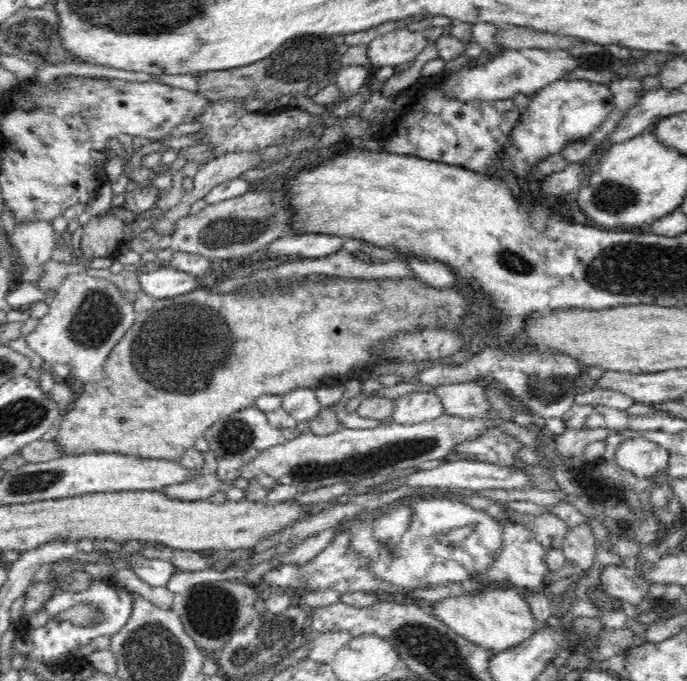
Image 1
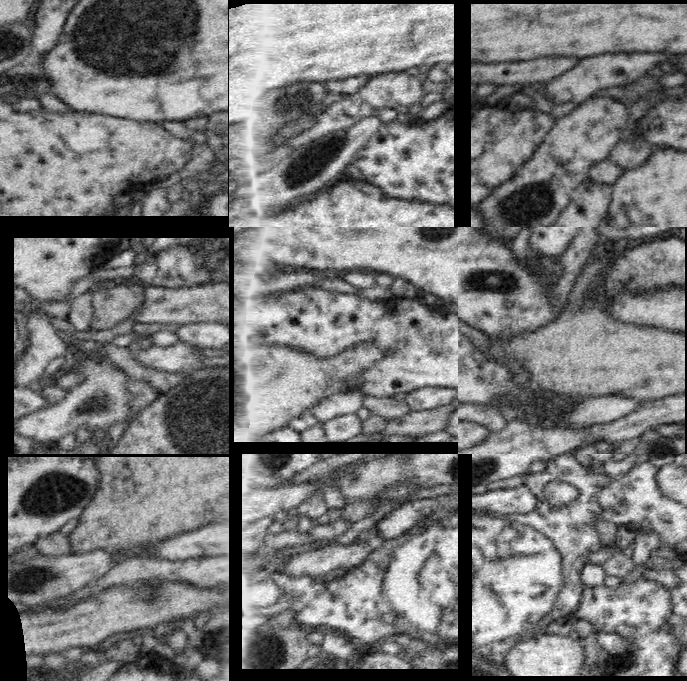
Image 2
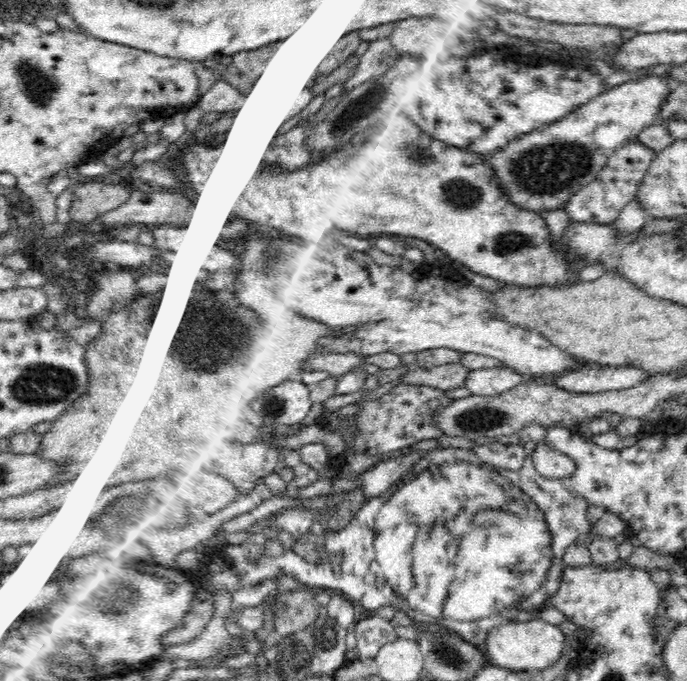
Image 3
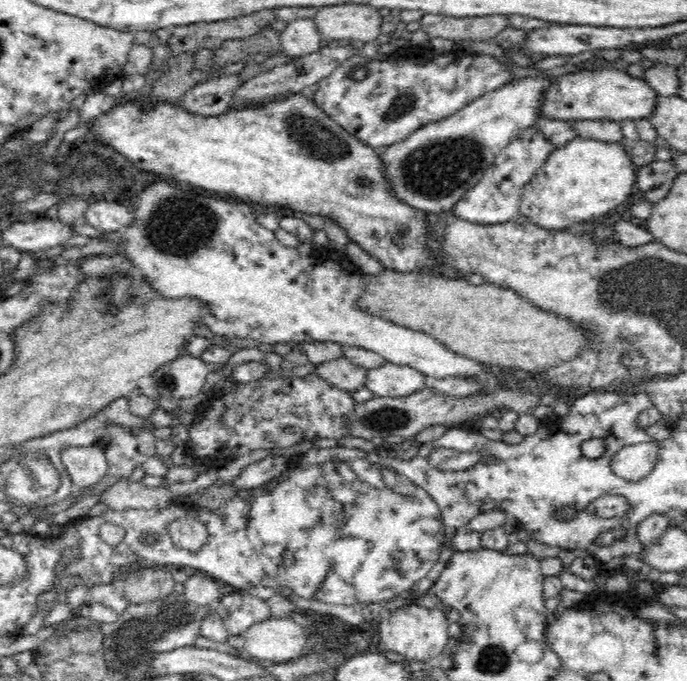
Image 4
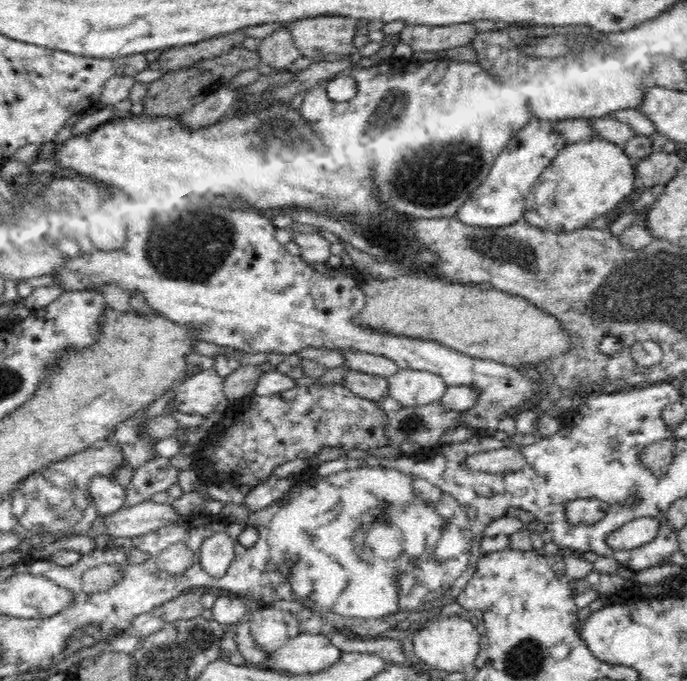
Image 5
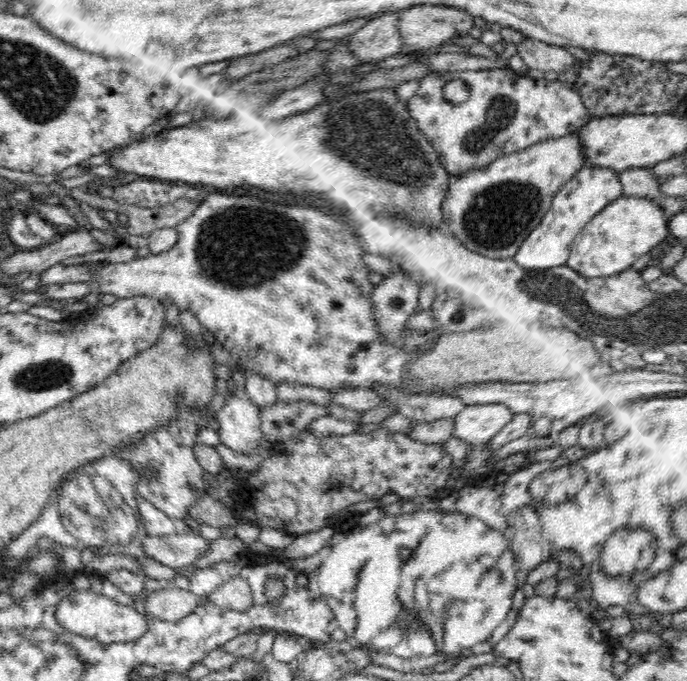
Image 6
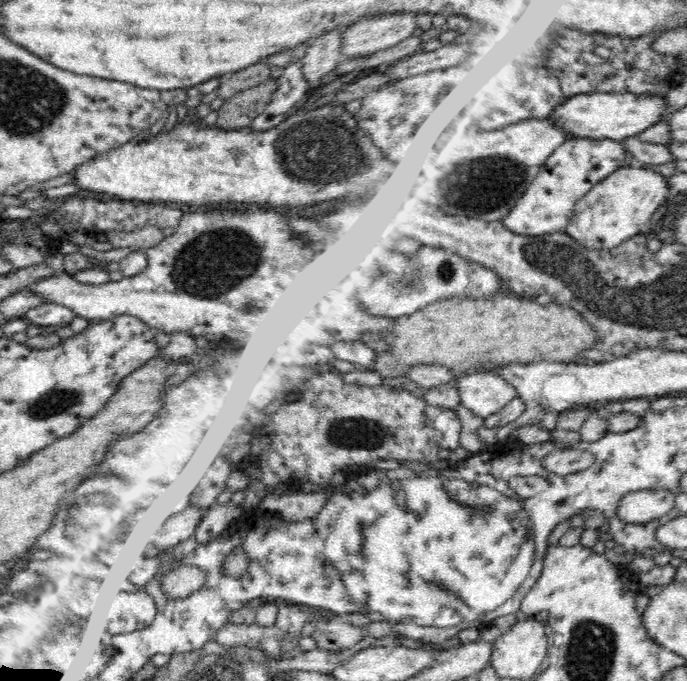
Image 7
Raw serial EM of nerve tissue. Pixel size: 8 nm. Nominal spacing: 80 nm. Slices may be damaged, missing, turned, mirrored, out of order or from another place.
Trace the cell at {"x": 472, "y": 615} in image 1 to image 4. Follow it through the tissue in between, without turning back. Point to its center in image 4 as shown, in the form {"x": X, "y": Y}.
{"x": 419, "y": 633}

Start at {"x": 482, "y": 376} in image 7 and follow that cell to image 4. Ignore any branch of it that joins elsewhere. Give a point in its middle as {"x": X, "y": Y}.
{"x": 392, "y": 379}

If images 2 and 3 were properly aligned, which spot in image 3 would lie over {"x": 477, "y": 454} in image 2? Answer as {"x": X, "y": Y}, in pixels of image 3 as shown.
{"x": 475, "y": 405}

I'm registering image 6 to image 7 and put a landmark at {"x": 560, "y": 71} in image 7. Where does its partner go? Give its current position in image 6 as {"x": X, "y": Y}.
{"x": 582, "y": 86}

